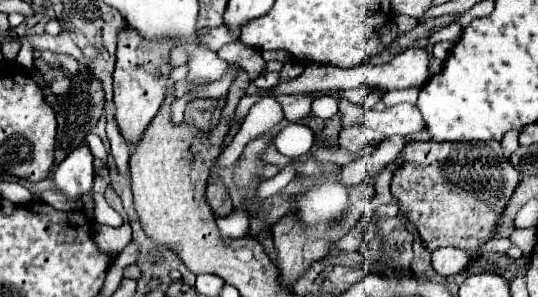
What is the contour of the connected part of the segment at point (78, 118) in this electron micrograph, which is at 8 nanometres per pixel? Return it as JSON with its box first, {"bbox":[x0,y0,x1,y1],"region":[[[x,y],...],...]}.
{"bbox":[48,68,104,166],"region":[[[80,68],[80,76],[72,76],[72,90],[66,96],[50,96],[48,102],[56,112],[58,118],[58,134],[56,134],[56,156],[54,156],[54,166],[58,166],[72,150],[82,146],[86,134],[96,126],[96,122],[102,116],[104,110],[104,90],[100,80],[90,78],[90,70]]]}

